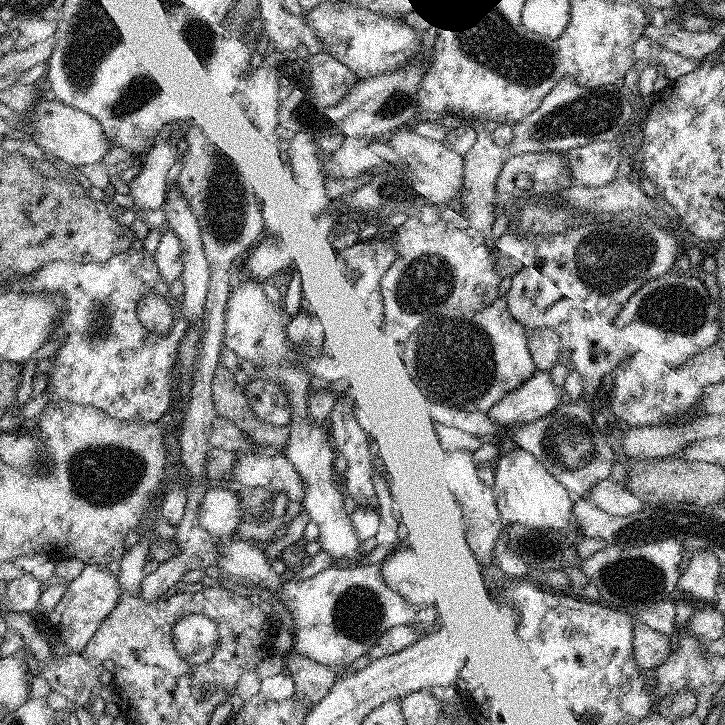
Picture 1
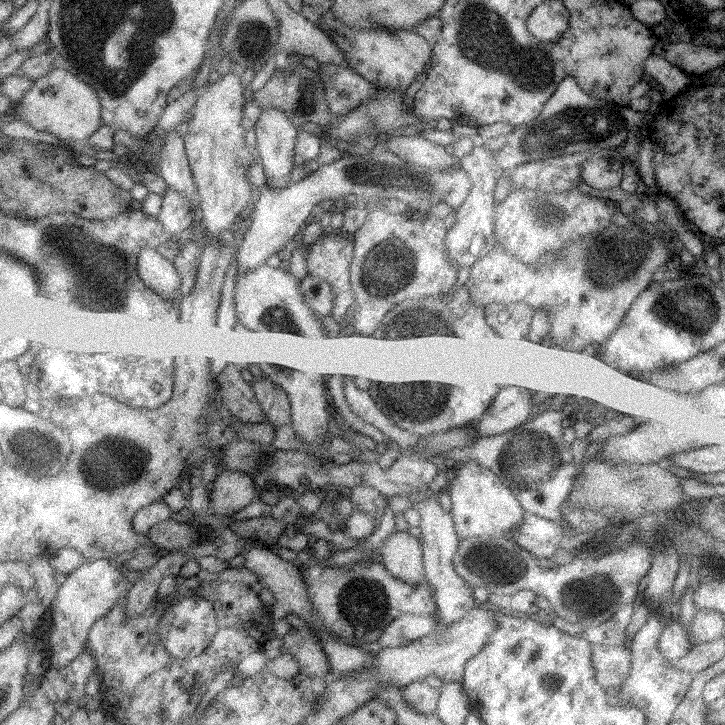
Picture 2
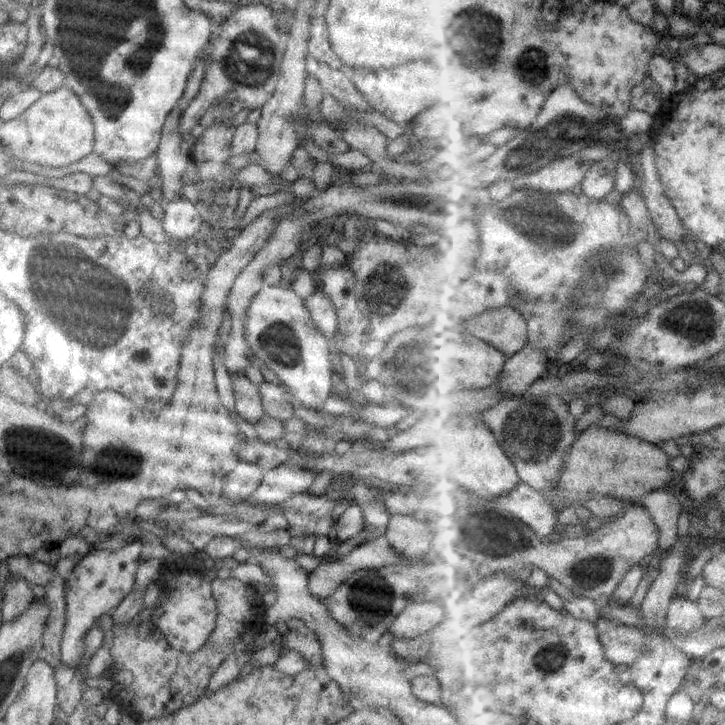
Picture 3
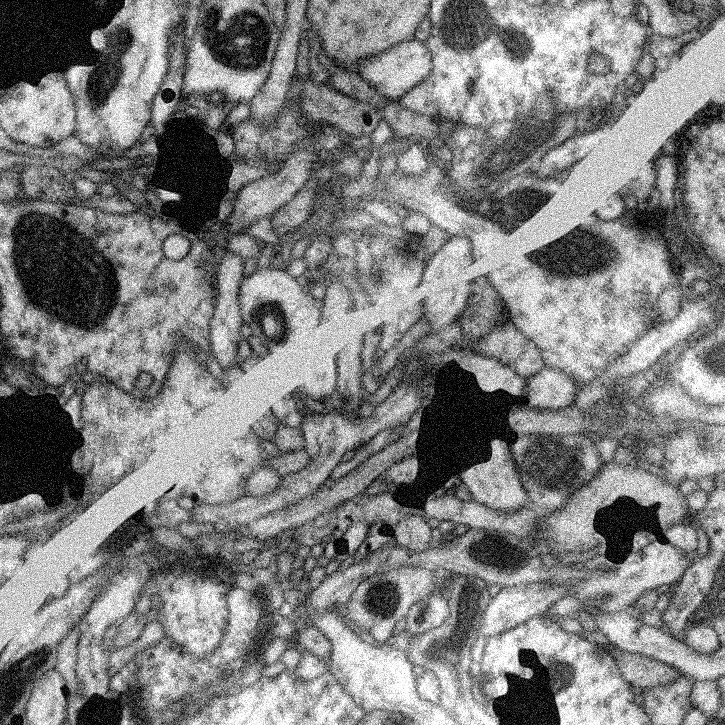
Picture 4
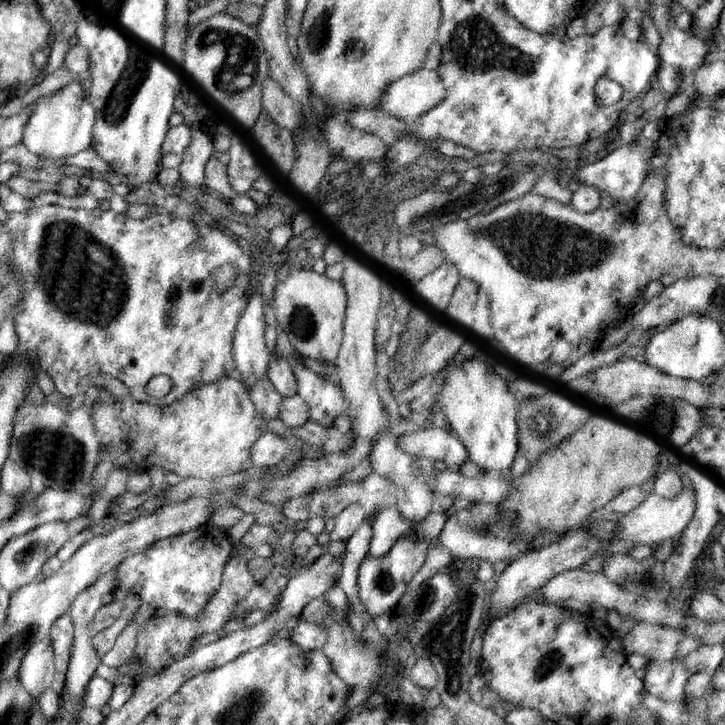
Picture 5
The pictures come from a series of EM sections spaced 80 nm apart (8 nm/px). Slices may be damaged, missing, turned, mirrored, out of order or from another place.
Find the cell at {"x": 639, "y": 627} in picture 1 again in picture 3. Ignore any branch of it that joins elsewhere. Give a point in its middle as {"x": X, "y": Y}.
{"x": 622, "y": 646}

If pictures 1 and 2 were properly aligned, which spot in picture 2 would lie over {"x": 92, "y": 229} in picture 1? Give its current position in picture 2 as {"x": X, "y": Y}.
{"x": 95, "y": 192}

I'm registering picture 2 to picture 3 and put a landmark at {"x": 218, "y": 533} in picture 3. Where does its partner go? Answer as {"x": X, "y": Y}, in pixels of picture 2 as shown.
{"x": 215, "y": 537}

